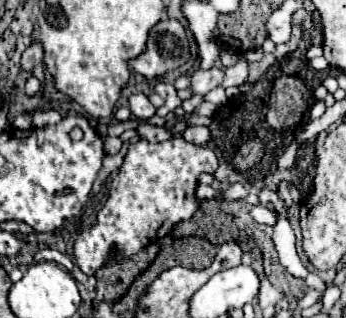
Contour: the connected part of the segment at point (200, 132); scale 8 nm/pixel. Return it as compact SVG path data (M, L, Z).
M187 127L181 137L187 141L187 143L193 143L197 147L205 145L209 141L209 127Z

